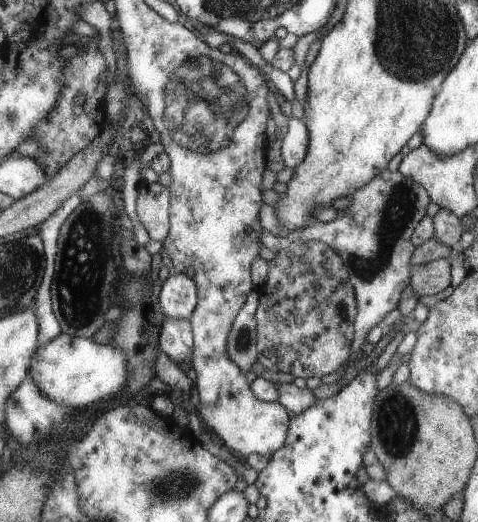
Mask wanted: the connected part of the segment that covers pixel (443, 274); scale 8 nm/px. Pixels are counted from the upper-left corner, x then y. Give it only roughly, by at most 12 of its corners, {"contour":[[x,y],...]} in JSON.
{"contour":[[435,258],[412,267],[409,285],[432,295],[450,285],[450,264]]}

